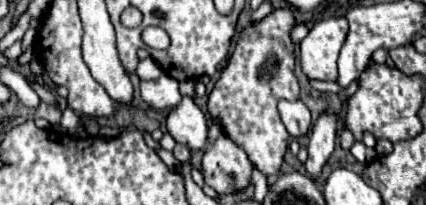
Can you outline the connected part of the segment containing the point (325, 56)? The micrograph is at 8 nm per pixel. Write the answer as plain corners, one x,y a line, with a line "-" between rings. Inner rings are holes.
324,18
300,42
302,72
312,80
336,80
336,60
348,34
346,18

